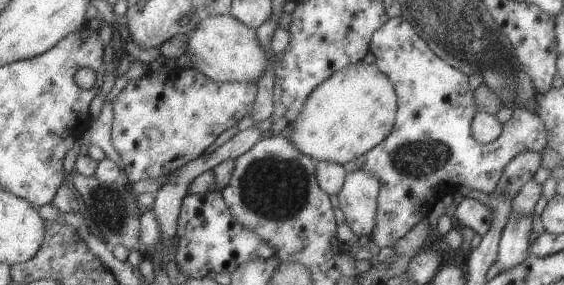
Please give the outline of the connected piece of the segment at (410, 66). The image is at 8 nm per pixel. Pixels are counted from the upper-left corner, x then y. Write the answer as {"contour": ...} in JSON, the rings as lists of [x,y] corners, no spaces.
{"contour":[[[402,17],[388,18],[382,27],[378,27],[370,38],[369,50],[375,57],[374,64],[378,71],[384,73],[394,87],[397,112],[390,133],[378,145],[342,164],[342,167],[347,173],[370,173],[380,181],[377,214],[368,235],[379,248],[392,247],[397,239],[406,235],[414,225],[427,217],[437,201],[447,199],[459,185],[465,185],[469,190],[491,193],[498,185],[504,165],[512,157],[525,151],[540,151],[548,145],[542,119],[526,107],[513,111],[511,117],[503,123],[502,133],[494,141],[488,144],[476,143],[470,135],[470,121],[477,111],[474,90],[468,85],[468,77],[436,57],[434,52],[428,49],[428,45],[416,35],[413,26]]]}

